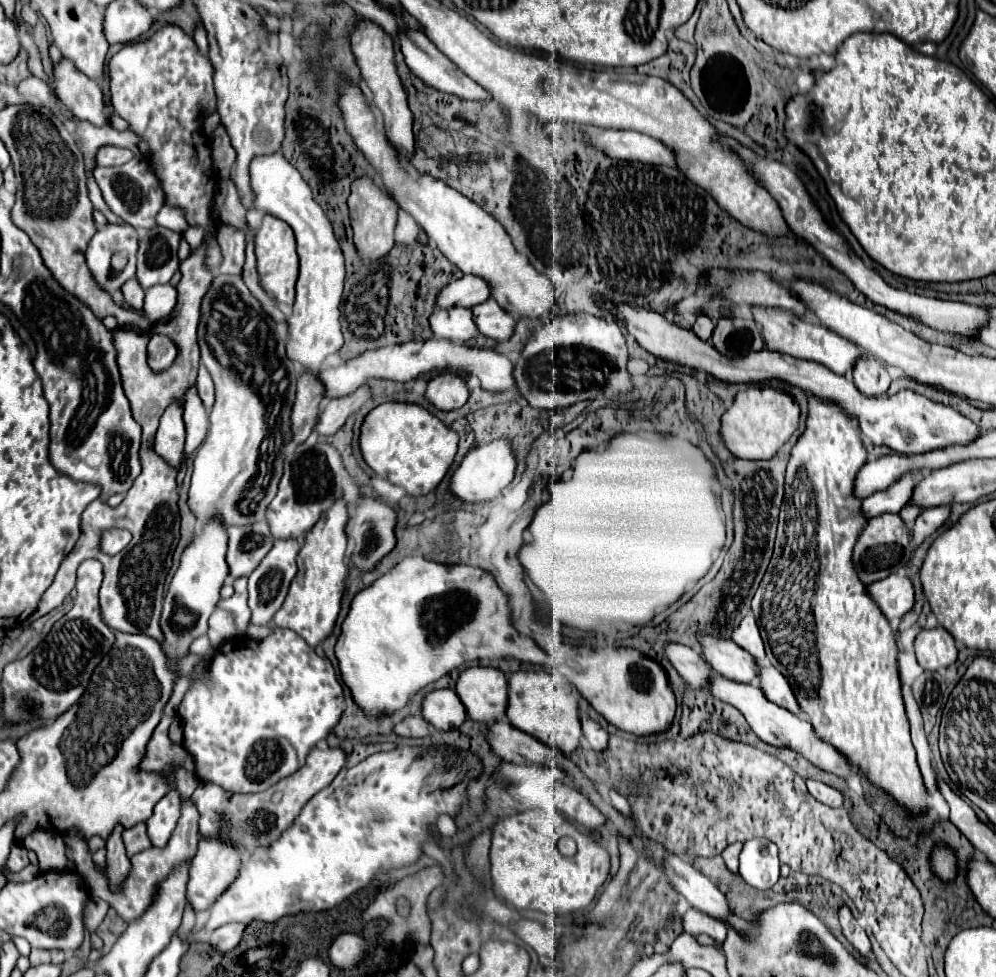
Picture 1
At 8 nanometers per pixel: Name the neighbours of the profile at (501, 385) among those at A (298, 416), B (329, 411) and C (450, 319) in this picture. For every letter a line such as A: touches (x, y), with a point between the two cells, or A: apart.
A: touches (324, 385)
B: touches (347, 394)
C: touches (451, 341)

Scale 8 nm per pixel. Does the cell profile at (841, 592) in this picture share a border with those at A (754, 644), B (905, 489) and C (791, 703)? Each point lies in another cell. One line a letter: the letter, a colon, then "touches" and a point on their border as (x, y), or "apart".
A: touches (760, 634)
B: touches (863, 510)
C: touches (789, 683)

